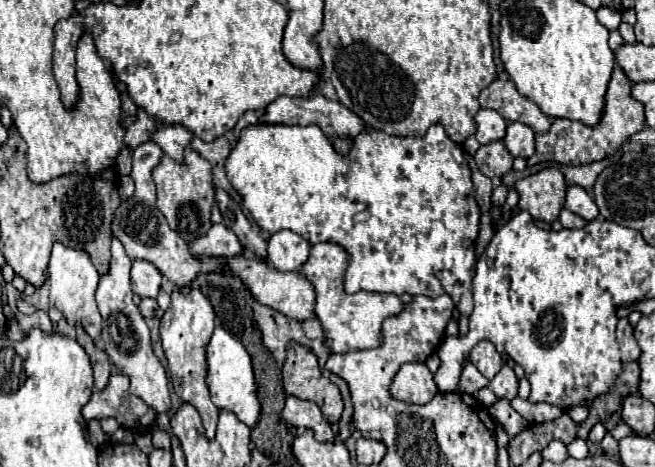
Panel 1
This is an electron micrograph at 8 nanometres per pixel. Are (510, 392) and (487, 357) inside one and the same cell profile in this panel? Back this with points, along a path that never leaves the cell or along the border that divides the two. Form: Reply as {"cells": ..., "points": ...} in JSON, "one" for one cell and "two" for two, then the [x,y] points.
{"cells":"two","points":[[489,380],[492,380],[498,374],[498,371],[500,371],[500,369],[503,367],[503,364]]}

